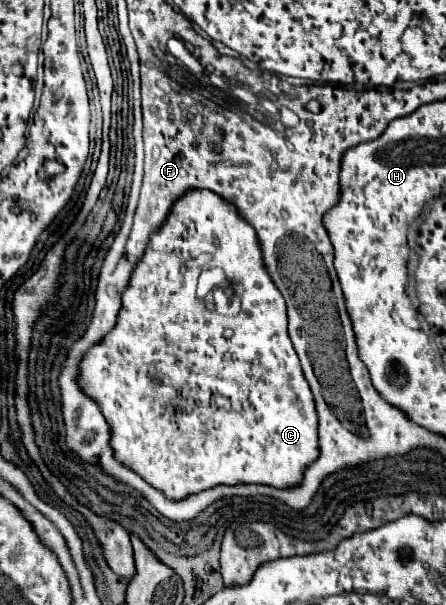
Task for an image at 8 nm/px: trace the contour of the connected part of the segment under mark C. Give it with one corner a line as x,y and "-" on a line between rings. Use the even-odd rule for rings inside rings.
189,191
189,195
183,195
183,199
179,199
173,205
173,211
169,213
167,223
163,223
161,231
157,231
157,235
153,235
141,263
135,267
133,279
129,283
129,291
125,291
125,295
123,295
123,309
121,309
117,327
113,329
113,335
107,335
101,341
101,345
93,347
91,355
87,355
83,359
79,381
81,381
81,387
85,389
85,393
93,395
93,399
97,399
101,411
105,411
105,417
109,419
109,425
113,425
111,443
113,443
115,457
121,463
125,463
127,467
131,467
133,471
141,473
141,477
145,481
149,481
153,487
161,489
169,499
183,499
189,493
197,493
201,489
209,489
209,487
219,484
263,483
263,485
273,485
273,487
291,487
291,485
297,485
301,481
303,469
313,459
317,459
317,455
319,455
315,403
313,403
313,395
309,391
309,385
303,377
299,357
297,357
297,353
291,345
291,339
287,335
285,301
283,301
279,289
273,285
271,277
267,275
267,271
263,267
259,241
257,241
257,235
255,235
253,227
237,215
237,211
231,207
231,203
227,203
225,199
213,195
211,191
-
213,267
223,269
229,277
237,279
243,287
241,313
235,319
215,315
213,311
201,311
201,307
195,299
195,287
197,287
199,273
205,271
205,269
213,269
-
227,327
233,329
231,337
223,335
223,331
-
231,473
232,480
221,480
221,477
227,477

